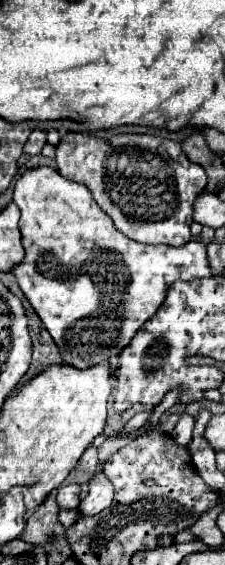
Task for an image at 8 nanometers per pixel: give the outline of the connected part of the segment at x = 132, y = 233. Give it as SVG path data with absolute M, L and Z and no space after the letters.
M67 133L57 145L57 169L63 177L83 183L91 191L97 205L113 219L115 227L129 239L155 245L165 243L173 247L187 243L191 239L189 227L193 223L193 201L207 185L205 169L189 161L175 141L139 133L131 133L127 137L131 137L129 145L115 147L111 141L101 141L95 133Z

